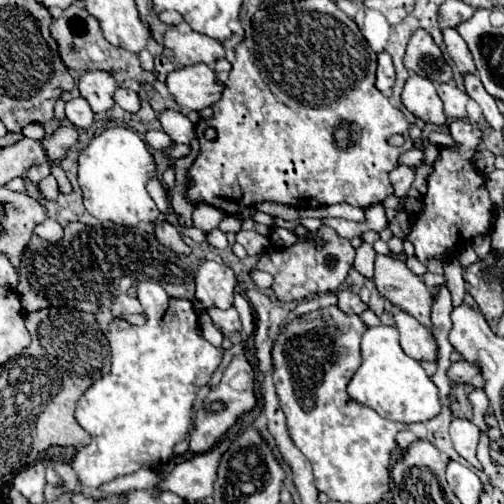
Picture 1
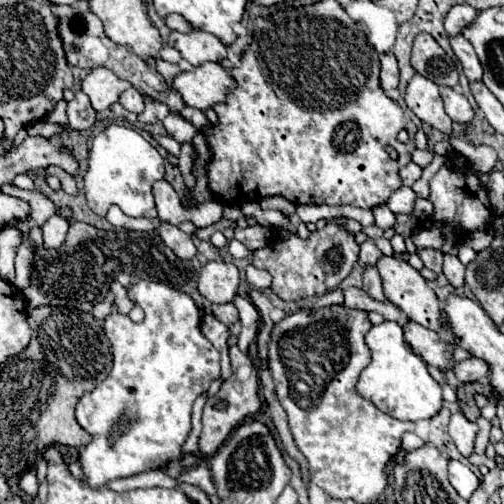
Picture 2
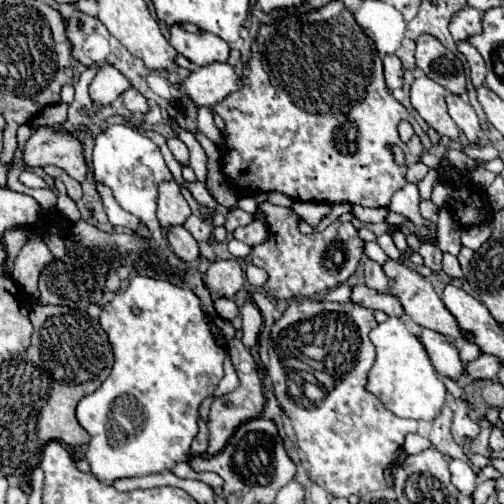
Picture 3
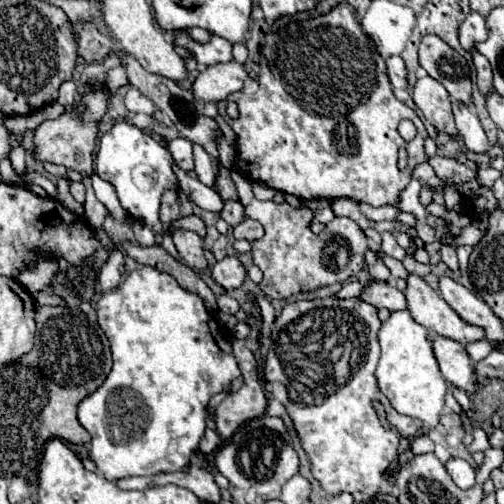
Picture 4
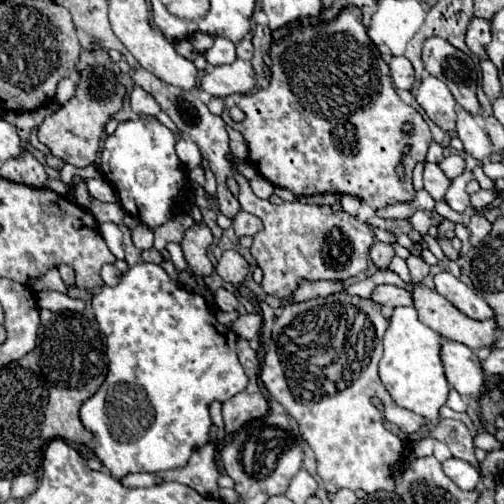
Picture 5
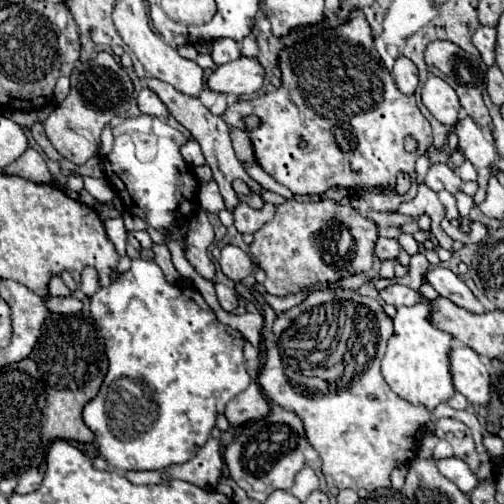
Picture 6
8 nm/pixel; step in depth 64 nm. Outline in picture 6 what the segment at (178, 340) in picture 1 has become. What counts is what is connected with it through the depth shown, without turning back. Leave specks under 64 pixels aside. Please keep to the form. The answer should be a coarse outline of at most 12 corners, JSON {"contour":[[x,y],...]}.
{"contour":[[134,258],[90,298],[84,406],[116,470],[184,464],[250,384],[246,338]]}

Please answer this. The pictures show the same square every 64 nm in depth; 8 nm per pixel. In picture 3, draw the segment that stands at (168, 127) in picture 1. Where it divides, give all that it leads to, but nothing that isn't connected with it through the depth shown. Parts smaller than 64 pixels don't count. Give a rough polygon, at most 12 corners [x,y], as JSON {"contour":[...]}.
{"contour":[[172,128],[190,150],[190,168],[200,182],[206,182],[208,160],[200,142],[190,132]]}

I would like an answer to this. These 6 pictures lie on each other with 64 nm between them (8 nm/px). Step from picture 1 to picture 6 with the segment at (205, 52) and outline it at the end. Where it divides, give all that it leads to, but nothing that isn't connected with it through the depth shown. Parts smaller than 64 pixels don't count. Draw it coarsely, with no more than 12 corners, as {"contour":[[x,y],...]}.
{"contour":[[216,40],[212,46],[214,64],[226,64],[240,58],[238,42]]}

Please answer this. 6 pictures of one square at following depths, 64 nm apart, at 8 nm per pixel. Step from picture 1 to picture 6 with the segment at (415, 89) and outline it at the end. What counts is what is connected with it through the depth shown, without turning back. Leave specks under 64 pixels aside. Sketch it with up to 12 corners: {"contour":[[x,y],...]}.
{"contour":[[438,76],[422,88],[422,102],[446,126],[458,122],[460,100]]}

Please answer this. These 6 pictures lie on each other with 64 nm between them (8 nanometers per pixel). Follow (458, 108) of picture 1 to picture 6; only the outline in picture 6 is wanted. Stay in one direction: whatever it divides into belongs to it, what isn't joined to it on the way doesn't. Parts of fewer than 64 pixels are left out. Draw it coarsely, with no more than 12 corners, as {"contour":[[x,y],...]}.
{"contour":[[472,118],[458,120],[458,152],[478,172],[474,202],[486,198],[496,148]]}

